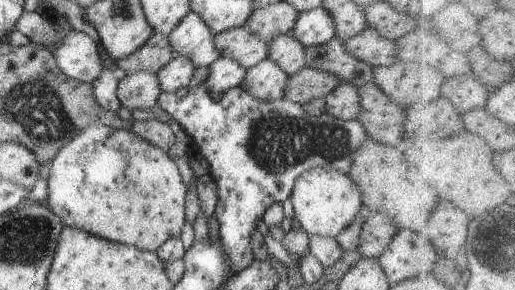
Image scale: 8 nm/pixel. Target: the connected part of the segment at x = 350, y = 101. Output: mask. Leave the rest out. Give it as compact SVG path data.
M343 82L324 98L326 113L345 121L358 120L361 96L353 84Z

